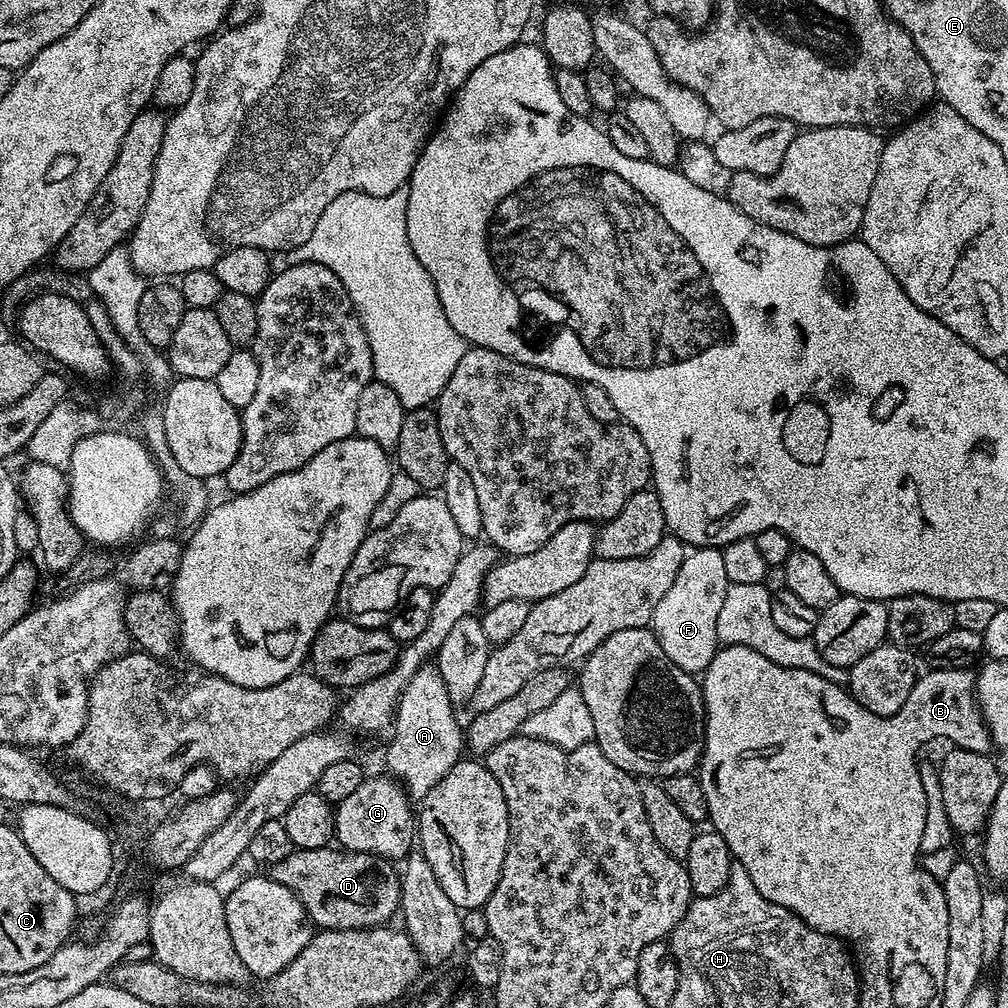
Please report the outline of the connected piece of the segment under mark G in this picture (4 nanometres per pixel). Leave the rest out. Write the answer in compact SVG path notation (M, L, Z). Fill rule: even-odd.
M369 775L350 798L335 805L334 840L345 852L369 852L396 862L413 847L414 812L408 809L410 797L403 787L391 775L383 775Z

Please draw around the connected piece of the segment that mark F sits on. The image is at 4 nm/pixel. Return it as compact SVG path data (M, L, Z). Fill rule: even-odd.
M695 548L685 553L674 585L654 608L650 625L662 650L679 669L696 676L702 674L713 660L720 646L717 622L728 585L721 549Z

